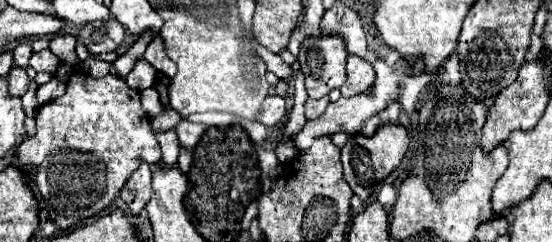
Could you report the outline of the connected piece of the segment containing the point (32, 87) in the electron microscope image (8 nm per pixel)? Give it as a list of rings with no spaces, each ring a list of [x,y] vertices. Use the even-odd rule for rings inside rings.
[[[31,80],[31,84],[29,84],[29,90],[25,92],[25,96],[21,98],[23,100],[23,104],[25,104],[25,114],[27,116],[35,116],[37,114],[37,100],[35,100],[35,92],[37,92],[37,82],[35,80]]]

